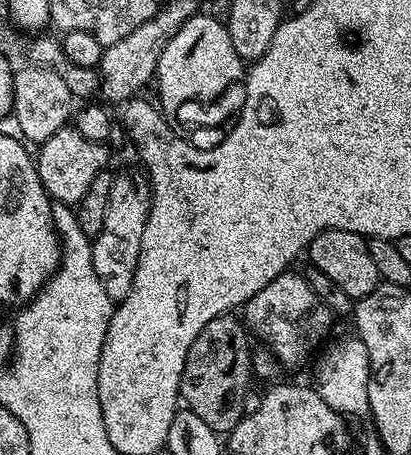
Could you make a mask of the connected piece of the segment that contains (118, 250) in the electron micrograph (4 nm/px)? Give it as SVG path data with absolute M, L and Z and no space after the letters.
M143 174L119 175L112 180L110 205L106 205L106 221L102 233L92 239L94 273L102 281L102 289L114 300L125 299L134 285L134 273L138 265L138 253L142 249L142 229L146 229L146 217L152 208L152 189Z

